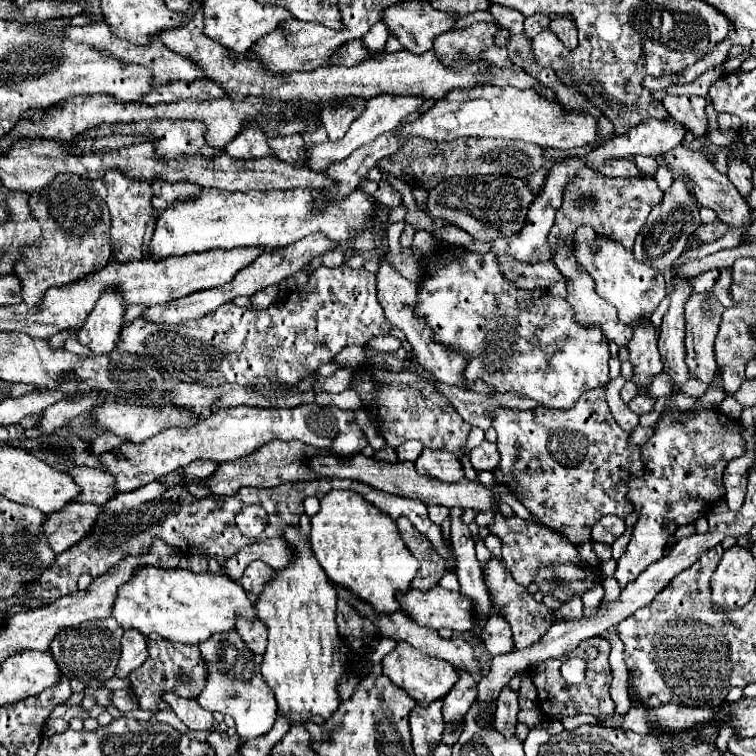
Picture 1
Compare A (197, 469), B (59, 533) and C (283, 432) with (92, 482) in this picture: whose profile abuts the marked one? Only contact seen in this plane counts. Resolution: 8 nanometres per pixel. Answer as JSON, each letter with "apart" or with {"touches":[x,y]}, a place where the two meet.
{"A":"apart","B":{"touches":[88,502]},"C":{"touches":[114,480]}}

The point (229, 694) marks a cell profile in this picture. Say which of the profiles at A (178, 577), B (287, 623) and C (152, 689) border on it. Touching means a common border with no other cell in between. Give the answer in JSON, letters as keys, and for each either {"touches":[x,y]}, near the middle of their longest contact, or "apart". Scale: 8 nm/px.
{"A":{"touches":[216,633]},"B":{"touches":[268,685]},"C":{"touches":[205,668]}}

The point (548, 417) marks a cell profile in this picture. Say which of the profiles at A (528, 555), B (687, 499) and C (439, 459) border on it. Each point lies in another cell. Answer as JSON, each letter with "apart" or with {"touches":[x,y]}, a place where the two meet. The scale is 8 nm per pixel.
{"A":{"touches":[561,531]},"B":{"touches":[635,476]},"C":"apart"}

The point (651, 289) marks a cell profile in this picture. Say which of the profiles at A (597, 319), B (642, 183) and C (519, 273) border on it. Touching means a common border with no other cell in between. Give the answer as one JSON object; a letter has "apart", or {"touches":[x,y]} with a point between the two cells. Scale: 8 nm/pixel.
{"A":{"touches":[606,300]},"B":{"touches":[614,241]},"C":"apart"}

